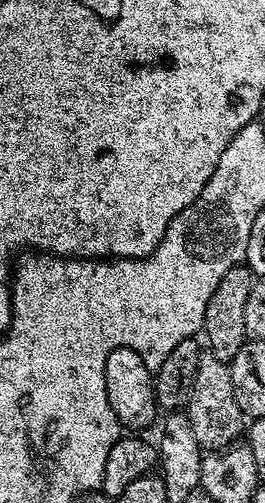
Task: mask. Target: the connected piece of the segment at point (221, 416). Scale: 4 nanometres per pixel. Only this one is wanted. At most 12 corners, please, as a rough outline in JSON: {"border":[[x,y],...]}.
{"border":[[201,356],[185,415],[204,453],[244,435],[228,361]]}

